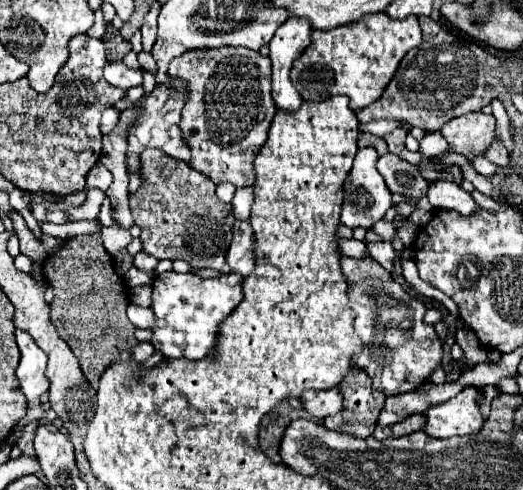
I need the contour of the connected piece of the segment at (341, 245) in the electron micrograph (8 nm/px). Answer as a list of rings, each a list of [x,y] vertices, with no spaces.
[[[338,239],[338,251],[346,257],[362,257],[366,253],[366,245],[358,239]]]

